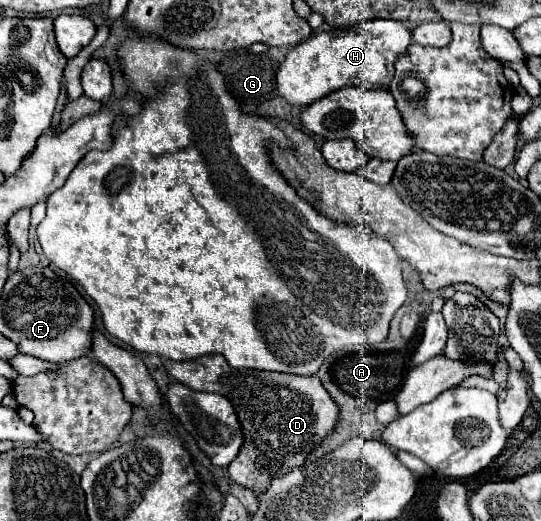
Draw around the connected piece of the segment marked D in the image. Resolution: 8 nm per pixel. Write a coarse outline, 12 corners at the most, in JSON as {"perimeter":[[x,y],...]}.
{"perimeter":[[165,361],[243,425],[231,479],[265,489],[333,431],[315,377]]}

